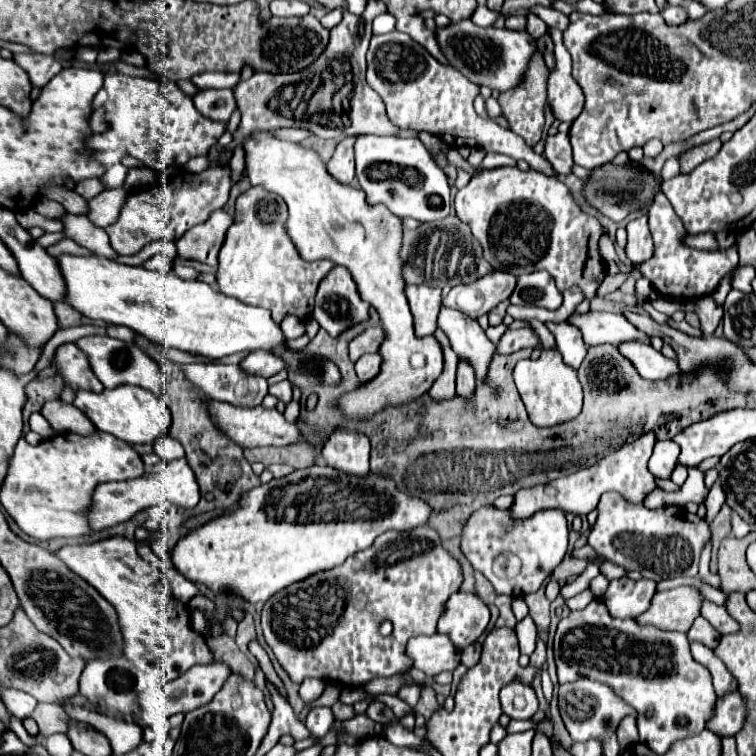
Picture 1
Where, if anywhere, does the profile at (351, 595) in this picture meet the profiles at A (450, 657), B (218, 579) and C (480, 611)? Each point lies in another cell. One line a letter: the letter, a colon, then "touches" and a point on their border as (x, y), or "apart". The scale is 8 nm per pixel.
A: touches (408, 642)
B: touches (345, 559)
C: touches (444, 611)

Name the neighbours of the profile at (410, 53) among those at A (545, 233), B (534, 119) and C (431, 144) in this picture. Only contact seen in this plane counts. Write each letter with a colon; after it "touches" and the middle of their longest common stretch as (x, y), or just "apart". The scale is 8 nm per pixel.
A: touches (544, 173)
B: touches (521, 137)
C: touches (432, 134)

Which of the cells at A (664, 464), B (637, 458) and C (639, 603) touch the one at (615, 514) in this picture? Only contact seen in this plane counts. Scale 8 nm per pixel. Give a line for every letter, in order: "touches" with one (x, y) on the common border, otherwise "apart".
A: apart
B: touches (620, 495)
C: touches (650, 579)

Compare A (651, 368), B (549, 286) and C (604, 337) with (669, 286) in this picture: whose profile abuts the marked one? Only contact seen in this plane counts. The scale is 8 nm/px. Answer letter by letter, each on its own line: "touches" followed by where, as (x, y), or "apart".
A: apart
B: apart
C: apart

